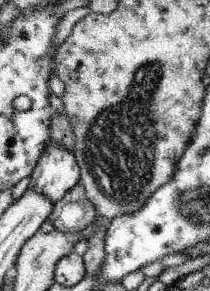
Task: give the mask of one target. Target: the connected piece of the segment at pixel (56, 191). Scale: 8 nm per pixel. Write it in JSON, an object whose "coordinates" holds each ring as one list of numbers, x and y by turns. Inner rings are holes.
{"coordinates":[[50,139,31,173,29,188,43,193,52,203,61,200,81,179,76,155]]}

